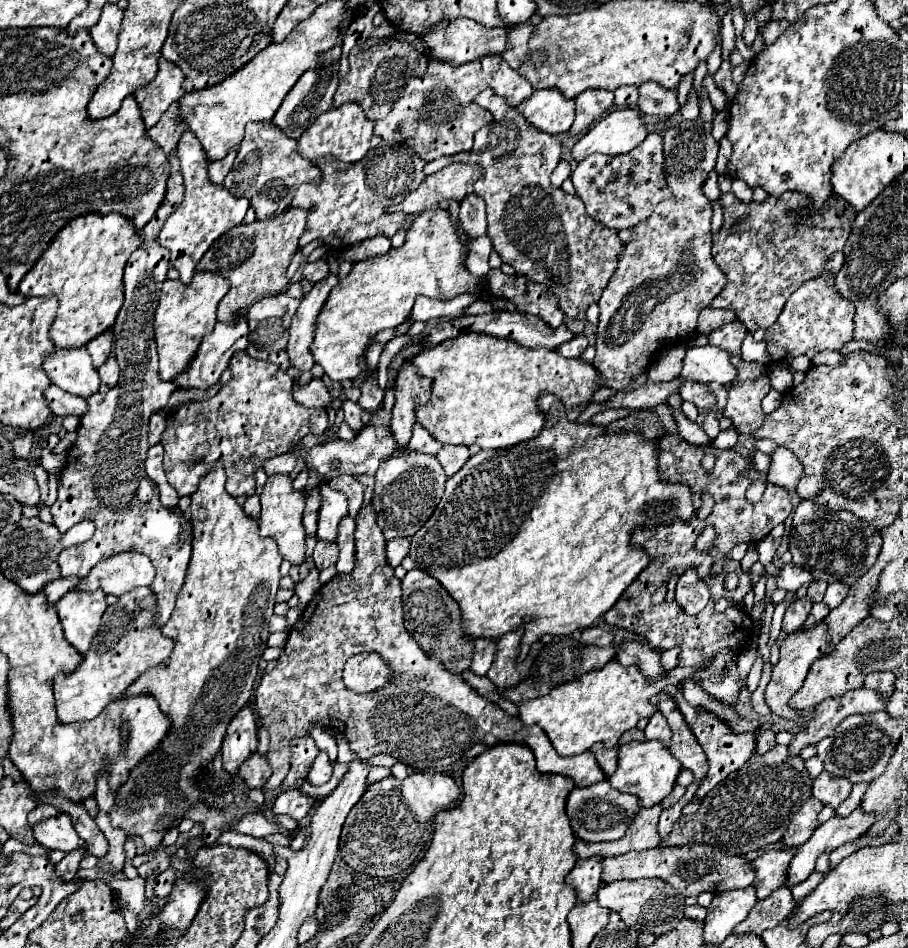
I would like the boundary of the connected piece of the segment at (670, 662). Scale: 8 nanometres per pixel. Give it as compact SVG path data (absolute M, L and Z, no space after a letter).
M678 648L660 650L660 656L662 656L662 660L664 660L664 668L666 668L666 670L672 670L672 668L678 666L678 654L680 654Z

